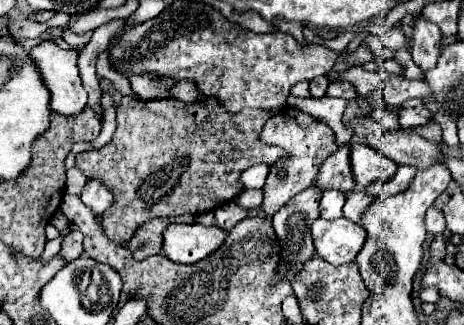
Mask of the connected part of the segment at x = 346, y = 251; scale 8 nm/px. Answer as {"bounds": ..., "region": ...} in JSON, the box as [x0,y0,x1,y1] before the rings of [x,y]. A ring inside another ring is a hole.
{"bounds":[312,216,366,264],"region":[[[344,216],[338,220],[316,218],[312,222],[312,236],[316,254],[332,264],[354,262],[366,238],[364,228]]]}

